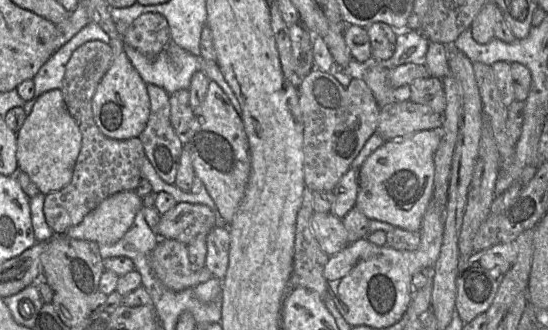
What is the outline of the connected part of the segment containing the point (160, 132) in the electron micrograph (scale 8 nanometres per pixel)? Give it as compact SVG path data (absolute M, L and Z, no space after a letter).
M147 84L147 92L150 115L139 138L158 176L166 183L174 184L183 139L175 133L170 121L170 94L154 84Z

